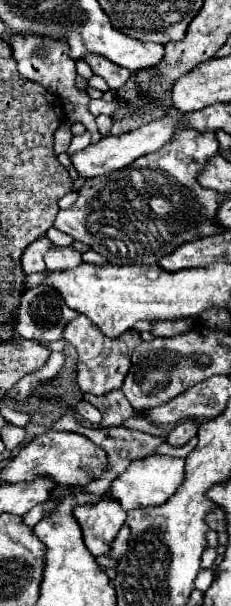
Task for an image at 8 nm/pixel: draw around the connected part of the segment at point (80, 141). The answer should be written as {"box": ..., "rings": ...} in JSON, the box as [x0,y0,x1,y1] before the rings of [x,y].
{"box":[67,133,91,157],"rings":[[[83,133],[83,135],[75,135],[75,137],[71,139],[71,145],[69,145],[69,149],[67,149],[67,155],[71,157],[73,153],[77,153],[77,151],[85,149],[89,143],[91,143],[91,139],[87,137],[87,133]]]}

